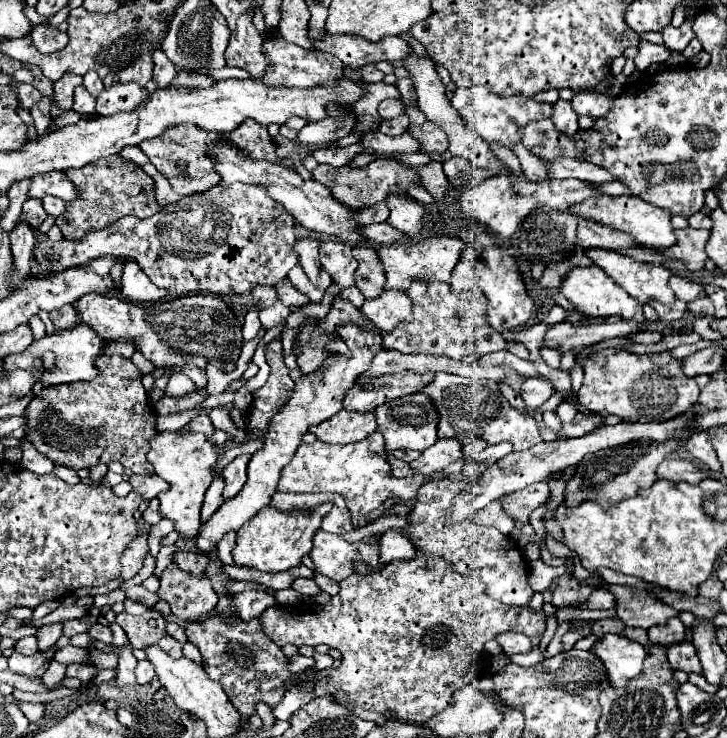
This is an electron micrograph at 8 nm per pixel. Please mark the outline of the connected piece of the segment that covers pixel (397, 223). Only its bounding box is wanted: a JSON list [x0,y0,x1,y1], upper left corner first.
[387,194,425,238]

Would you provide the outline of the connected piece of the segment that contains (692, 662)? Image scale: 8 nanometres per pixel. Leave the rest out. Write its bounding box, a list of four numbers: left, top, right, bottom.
[667,642,699,674]

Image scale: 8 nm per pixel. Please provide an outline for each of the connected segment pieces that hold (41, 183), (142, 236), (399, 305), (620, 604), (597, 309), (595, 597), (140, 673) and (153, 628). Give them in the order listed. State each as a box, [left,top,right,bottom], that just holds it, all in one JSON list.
[[29,172,77,202],[35,184,299,296],[361,290,413,332],[609,586,679,630],[561,266,643,322],[577,588,616,610],[135,660,157,684],[117,610,165,644]]

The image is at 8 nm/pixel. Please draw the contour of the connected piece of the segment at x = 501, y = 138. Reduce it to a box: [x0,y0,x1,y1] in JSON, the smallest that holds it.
[451,86,553,150]

